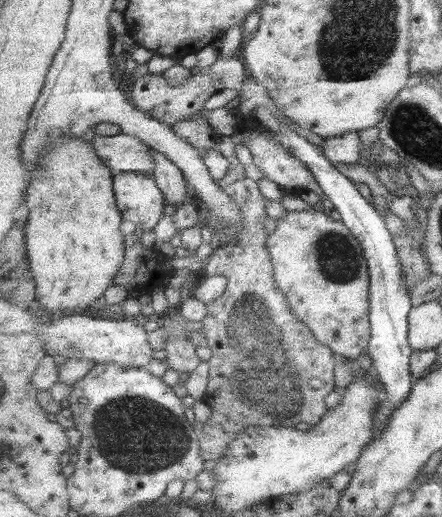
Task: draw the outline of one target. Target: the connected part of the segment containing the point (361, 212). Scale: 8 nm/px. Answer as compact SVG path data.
M283 116L283 123L280 123L280 136L282 142L310 171L316 176L319 184L323 187L324 193L330 198L335 209L340 213L341 220L352 230L352 233L363 245L364 255L369 263L371 274L370 284L370 319L372 337L367 349L373 360L372 368L382 385L386 387L384 399L388 399L398 405L408 399L412 393L415 378L412 376L412 355L414 350L409 344L409 315L413 308L412 298L405 277L403 276L402 264L398 257L397 247L394 243L392 233L388 231L382 215L376 211L371 201L366 201L362 193L356 189L346 174L343 175L332 166L326 155L315 146L312 146L306 139L302 138L296 131L293 131L289 117Z

